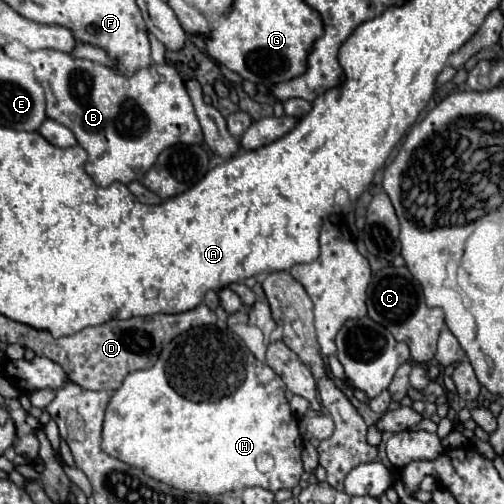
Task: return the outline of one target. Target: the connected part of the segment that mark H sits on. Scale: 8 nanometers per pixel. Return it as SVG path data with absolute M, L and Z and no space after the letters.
M207 325L207 327L195 327L189 329L181 335L177 335L159 355L157 363L149 369L141 369L141 371L133 371L125 377L123 385L113 393L107 411L105 411L105 421L103 421L103 443L101 449L131 465L137 467L141 471L145 471L149 477L167 483L175 489L181 491L191 491L191 493L203 493L203 495L221 495L221 493L229 493L235 489L245 489L245 487L263 487L271 493L277 493L279 489L293 489L301 475L303 475L303 463L301 463L301 449L303 449L303 439L299 433L299 423L297 417L291 413L289 403L285 399L285 383L283 379L265 363L257 361L255 355L249 351L249 347L243 343L243 339L233 333L231 329L219 329L215 325Z

